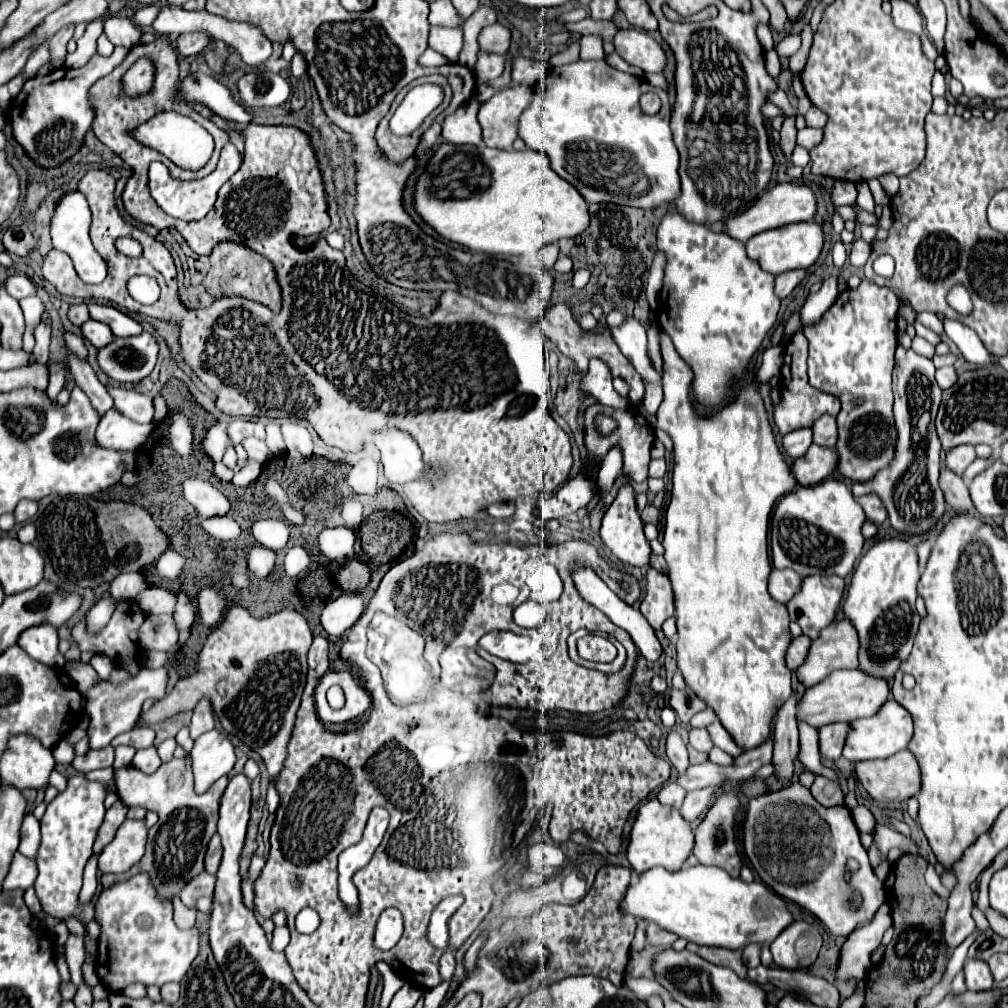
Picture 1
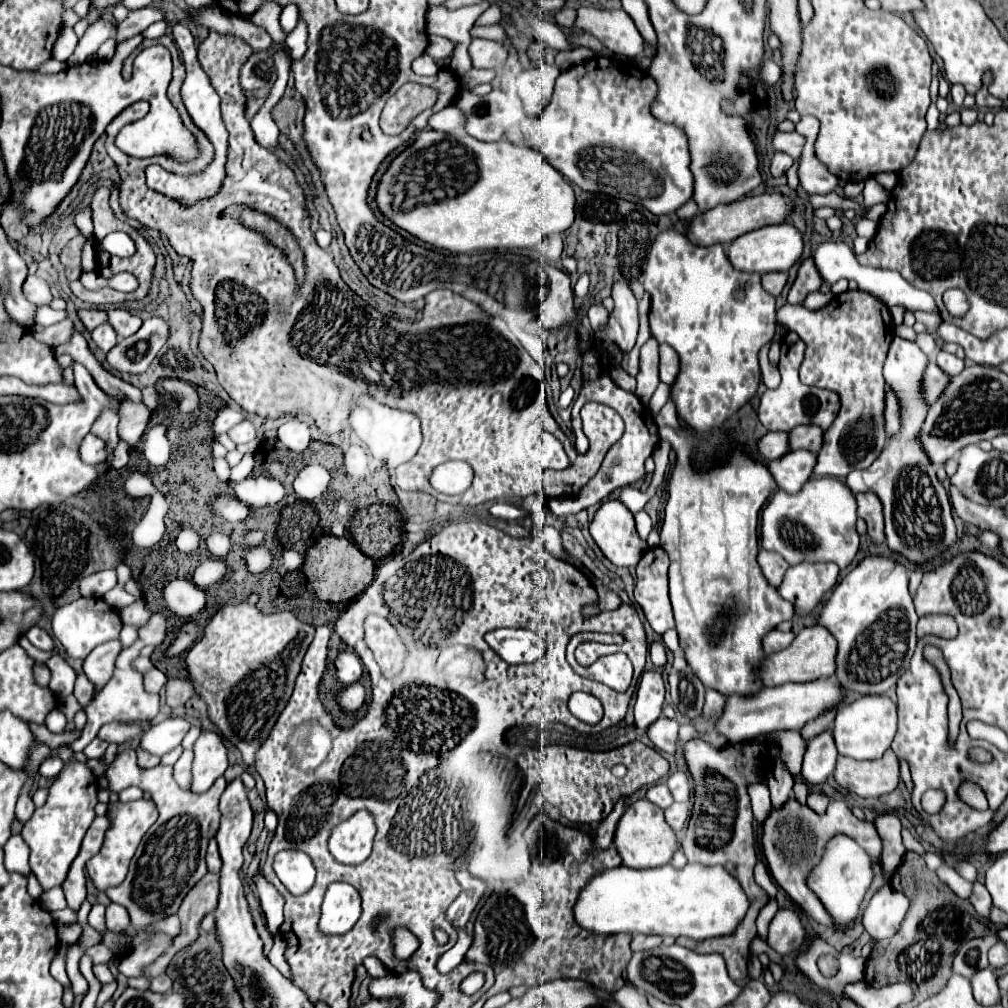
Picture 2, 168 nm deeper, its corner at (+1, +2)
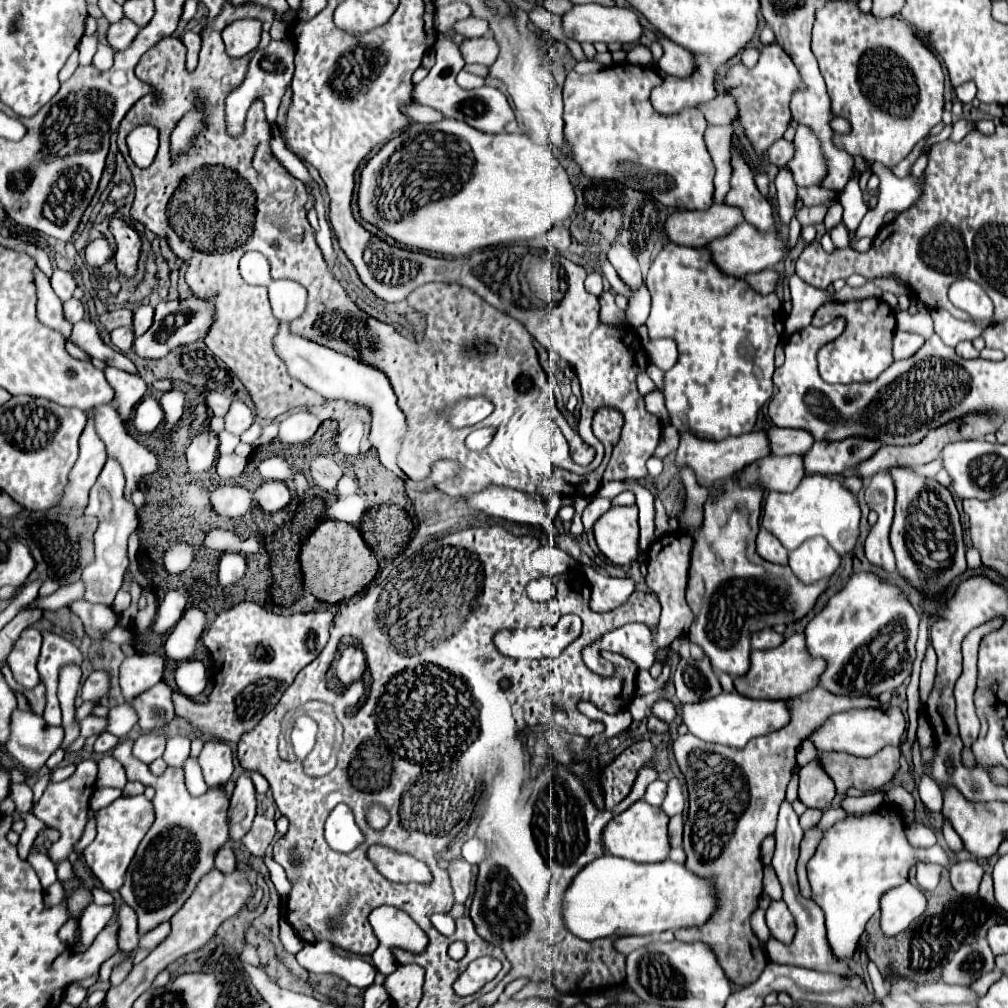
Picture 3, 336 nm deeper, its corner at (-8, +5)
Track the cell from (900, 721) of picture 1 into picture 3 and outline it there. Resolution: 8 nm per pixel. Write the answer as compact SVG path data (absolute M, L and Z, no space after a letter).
M898 706L888 708L854 708L846 712L838 712L830 716L818 730L810 734L810 740L816 748L822 752L838 750L838 752L850 752L854 756L874 756L874 752L880 752L884 746L898 746L900 738L906 728L906 718Z

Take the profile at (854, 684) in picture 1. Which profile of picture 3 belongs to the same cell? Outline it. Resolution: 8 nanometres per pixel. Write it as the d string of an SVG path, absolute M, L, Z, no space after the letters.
M722 692L716 698L698 702L698 704L684 704L680 706L682 720L688 726L688 730L706 742L718 742L726 746L742 748L750 738L764 736L768 732L774 732L790 722L790 704L788 700L754 700L746 698L738 692L726 694Z

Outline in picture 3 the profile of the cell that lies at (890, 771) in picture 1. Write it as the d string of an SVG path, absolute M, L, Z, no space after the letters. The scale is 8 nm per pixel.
M896 746L882 748L872 758L858 758L846 752L822 752L822 766L836 784L838 794L846 794L848 788L880 790L894 780L900 768L900 750Z

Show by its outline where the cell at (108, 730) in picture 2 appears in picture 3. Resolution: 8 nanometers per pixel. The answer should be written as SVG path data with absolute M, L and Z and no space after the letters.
M88 716L88 718L84 718L80 722L80 734L84 738L98 736L98 734L106 732L106 728L108 728L108 716L104 716L104 718L100 718L100 716Z

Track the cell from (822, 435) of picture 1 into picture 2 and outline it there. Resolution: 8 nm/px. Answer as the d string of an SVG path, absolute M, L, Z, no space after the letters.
M801 425L789 431L789 449L807 449L817 453L821 449L823 431L813 425Z

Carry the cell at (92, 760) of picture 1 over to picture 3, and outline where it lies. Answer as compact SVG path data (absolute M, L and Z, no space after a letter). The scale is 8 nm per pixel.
M104 732L104 734L100 734L98 740L94 742L94 752L96 752L96 754L106 754L106 752L114 750L118 742L120 742L120 740L118 740L114 734Z

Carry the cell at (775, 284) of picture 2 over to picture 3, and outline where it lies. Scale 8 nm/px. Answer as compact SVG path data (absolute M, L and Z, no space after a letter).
M764 270L764 272L756 272L756 274L748 274L744 276L744 280L760 294L770 294L776 290L780 274L776 270Z

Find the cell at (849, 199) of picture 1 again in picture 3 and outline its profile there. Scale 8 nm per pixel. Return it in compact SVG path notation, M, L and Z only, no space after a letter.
M796 128L794 136L796 154L788 162L798 186L820 186L822 176L826 176L826 158L822 156L822 144L810 128Z

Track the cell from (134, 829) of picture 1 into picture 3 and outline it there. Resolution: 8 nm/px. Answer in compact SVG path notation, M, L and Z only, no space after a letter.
M122 796L110 806L96 812L98 834L96 834L96 840L84 850L84 860L94 872L94 876L102 882L104 890L116 892L122 886L126 868L134 858L134 852L140 840L146 836L146 832L154 824L154 818L156 818L154 804L146 796Z

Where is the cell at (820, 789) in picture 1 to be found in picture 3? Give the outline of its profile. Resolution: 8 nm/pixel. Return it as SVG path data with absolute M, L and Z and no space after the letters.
M808 808L808 810L800 816L800 824L802 824L802 828L806 830L806 828L816 826L816 824L820 822L820 818L822 818L822 810L812 810L812 808Z

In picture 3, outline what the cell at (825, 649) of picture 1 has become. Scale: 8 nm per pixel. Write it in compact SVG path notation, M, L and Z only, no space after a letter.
M794 634L786 638L778 648L770 650L752 650L752 676L750 672L744 678L734 680L736 690L750 698L766 698L766 700L784 700L792 696L800 696L810 688L818 686L818 676L826 670L826 660L818 660L806 652L806 638L802 634Z

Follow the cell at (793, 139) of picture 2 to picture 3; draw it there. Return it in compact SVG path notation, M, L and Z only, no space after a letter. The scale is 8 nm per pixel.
M780 138L772 144L772 148L768 148L768 158L774 166L784 166L790 162L790 156L794 156L794 142Z

